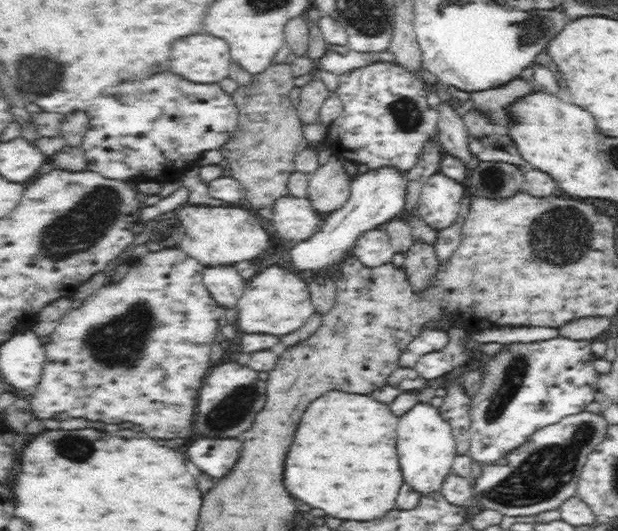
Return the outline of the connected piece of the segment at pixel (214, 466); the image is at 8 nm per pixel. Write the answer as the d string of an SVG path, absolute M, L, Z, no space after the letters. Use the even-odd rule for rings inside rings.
M197 439L187 449L187 457L197 469L213 479L225 477L239 459L243 445L237 439Z

